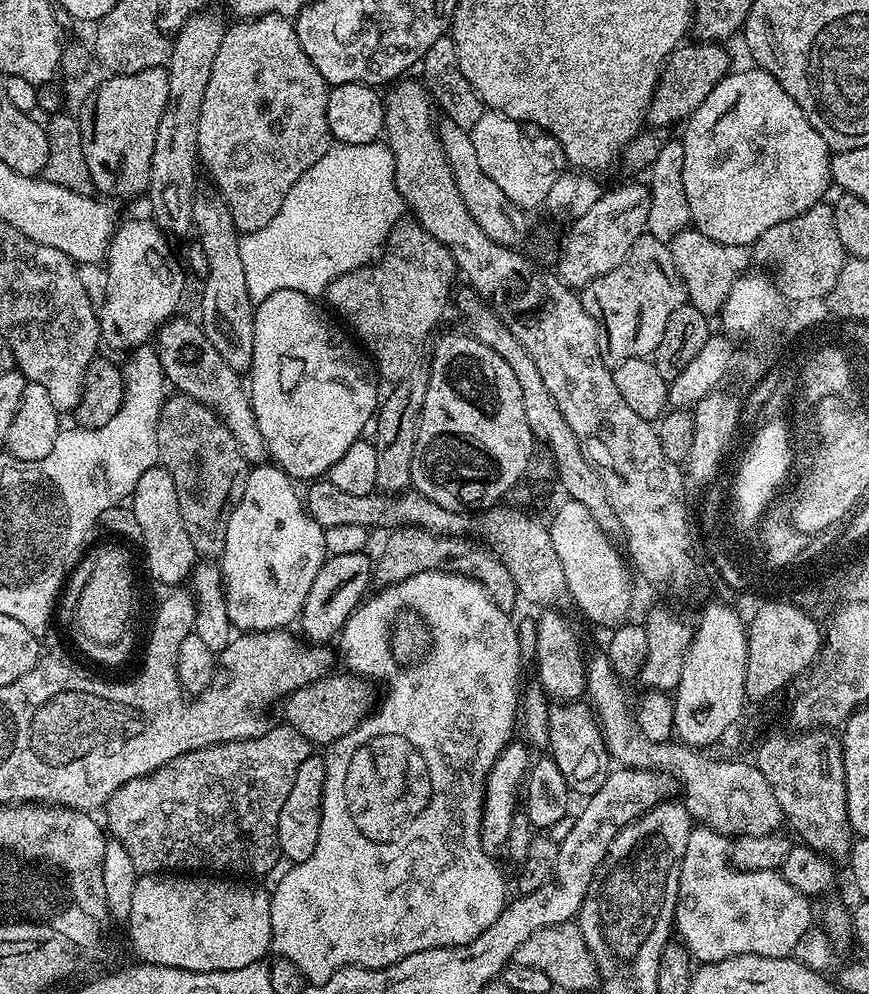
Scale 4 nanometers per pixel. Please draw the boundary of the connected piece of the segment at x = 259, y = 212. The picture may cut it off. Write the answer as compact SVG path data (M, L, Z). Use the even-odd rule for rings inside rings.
M279 14L257 16L250 20L240 20L233 28L231 25L225 31L222 46L218 46L218 58L214 58L214 70L210 70L206 98L202 98L202 118L198 122L198 150L200 151L198 160L203 171L205 168L212 175L212 180L216 183L215 191L224 199L226 206L230 206L230 214L234 218L237 232L243 234L262 230L262 226L266 226L266 222L270 222L270 218L274 218L274 214L282 210L282 202L286 202L286 194L290 194L294 182L298 182L298 178L302 178L302 174L306 174L306 170L310 170L310 166L314 166L314 162L318 162L318 158L322 158L322 154L328 152L333 143L330 126L326 122L326 102L329 91L330 85L324 81L322 74L318 74L318 70L314 70L314 62L306 58L306 50L302 50L302 42L298 42L296 25L289 17Z

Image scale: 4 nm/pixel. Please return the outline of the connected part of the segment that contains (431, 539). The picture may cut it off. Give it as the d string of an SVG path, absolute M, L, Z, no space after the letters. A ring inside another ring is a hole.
M396 526L388 534L384 553L380 560L378 556L374 564L374 580L377 585L396 584L419 572L456 572L460 576L469 576L471 580L478 581L504 612L511 613L512 607L518 603L516 583L514 578L510 578L510 570L506 570L506 566L502 566L500 559L487 547L479 543L471 544L468 538L461 538L456 534L441 534L425 528Z

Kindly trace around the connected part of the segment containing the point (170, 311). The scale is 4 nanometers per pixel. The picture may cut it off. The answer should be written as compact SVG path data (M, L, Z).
M132 220L115 229L104 259L106 292L98 310L101 343L106 348L127 353L143 347L179 311L184 282L168 263L170 248L165 239L163 229L152 220Z

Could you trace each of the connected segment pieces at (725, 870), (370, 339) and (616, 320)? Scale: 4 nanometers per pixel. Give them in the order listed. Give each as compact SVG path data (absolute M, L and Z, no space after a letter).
M707 826L693 827L682 858L678 902L676 903L675 935L700 964L718 962L735 956L754 954L766 958L792 956L798 940L813 927L809 897L803 896L779 871L771 868L741 870L730 863L730 840Z
M402 218L389 234L388 243L375 264L367 264L330 282L326 293L327 307L333 313L337 312L335 315L351 329L355 339L366 349L367 355L374 361L379 379L395 382L406 378L406 374L417 367L420 343L435 330L444 311L450 308L454 296L452 283L455 280L458 280L458 269L450 250L446 250L446 246L442 246L442 242L438 242L438 238L429 234L415 218Z
M643 235L634 242L630 254L610 274L602 274L602 278L594 278L579 293L585 310L600 326L600 350L606 363L615 366L626 362L626 358L639 356L651 357L656 351L658 342L662 342L662 334L666 330L666 322L678 306L686 302L684 283L674 266L671 247L665 241L650 235Z

